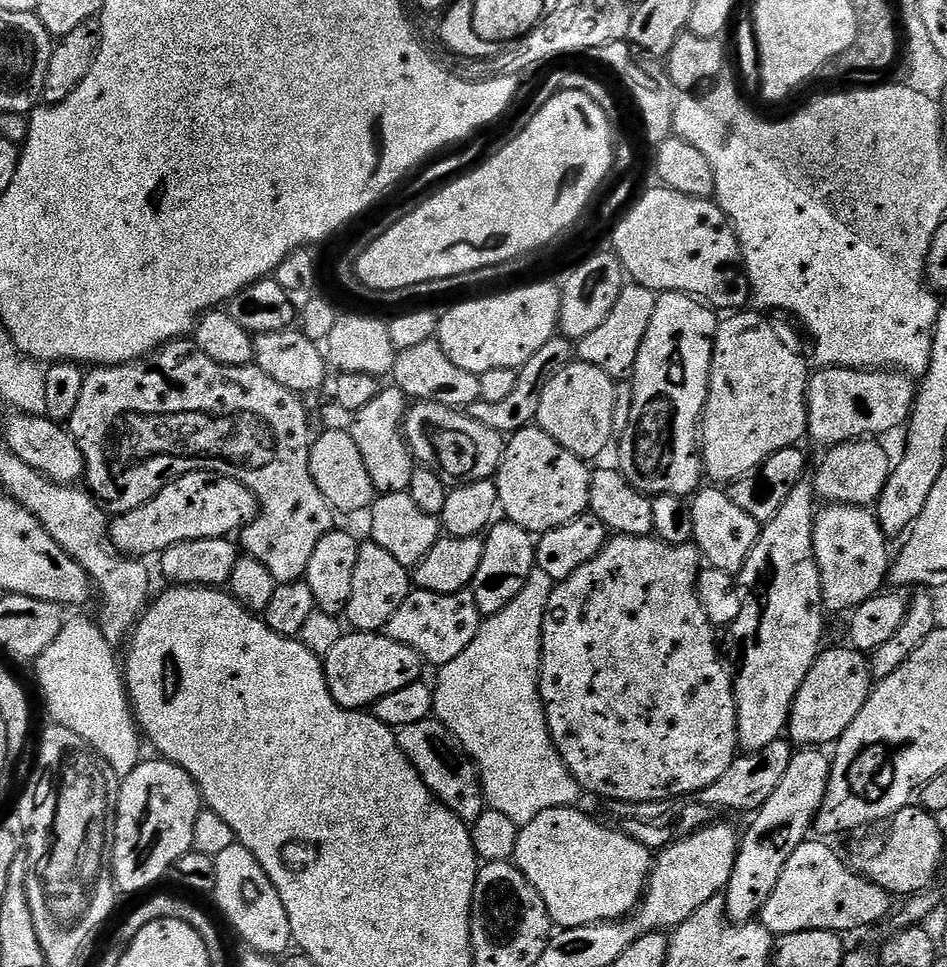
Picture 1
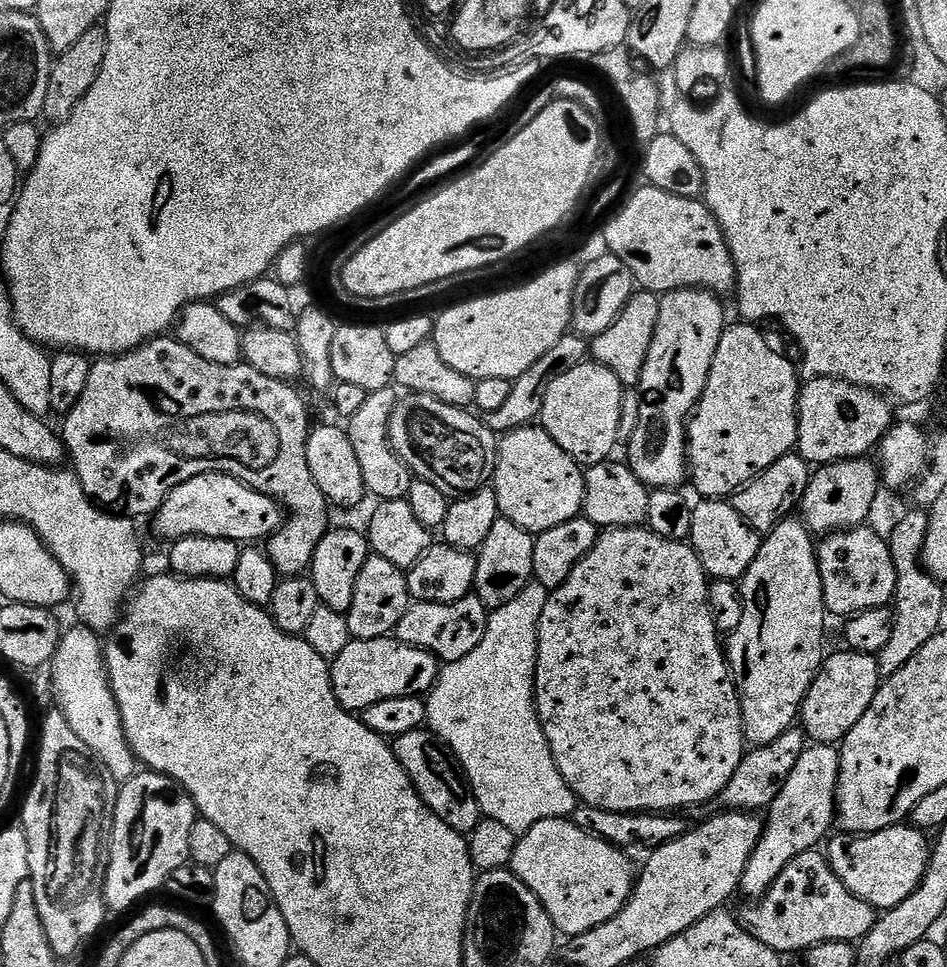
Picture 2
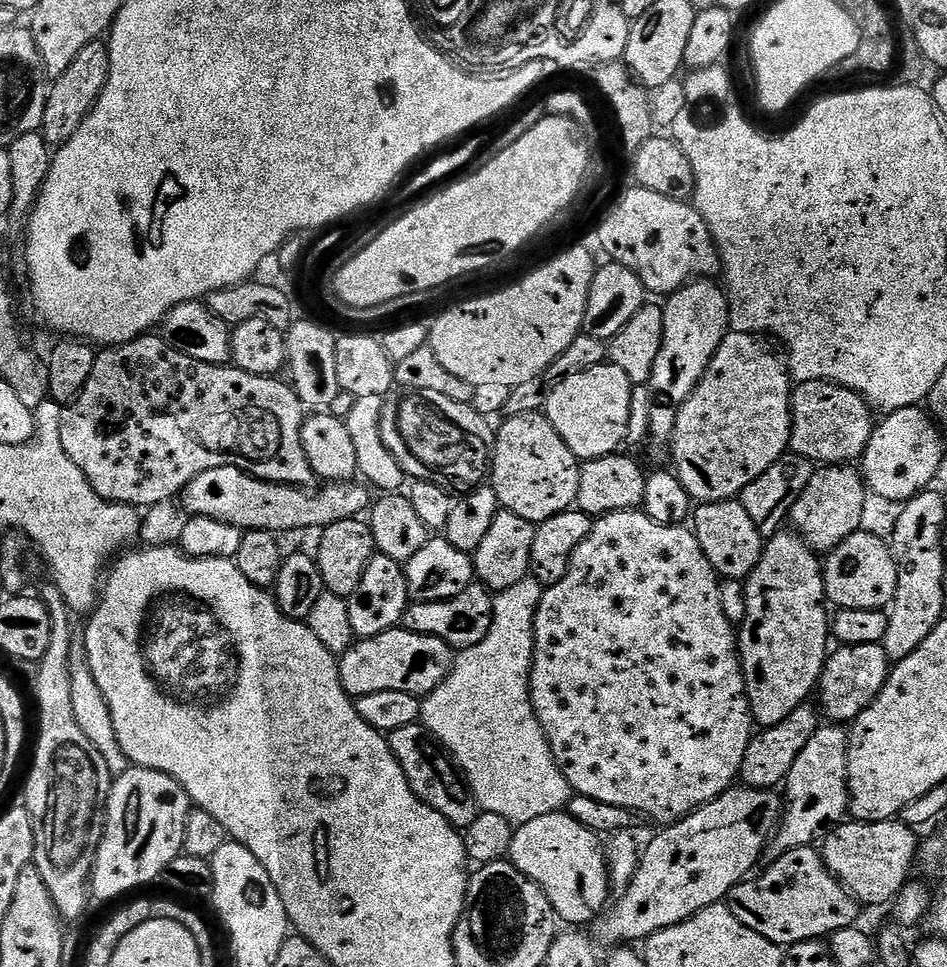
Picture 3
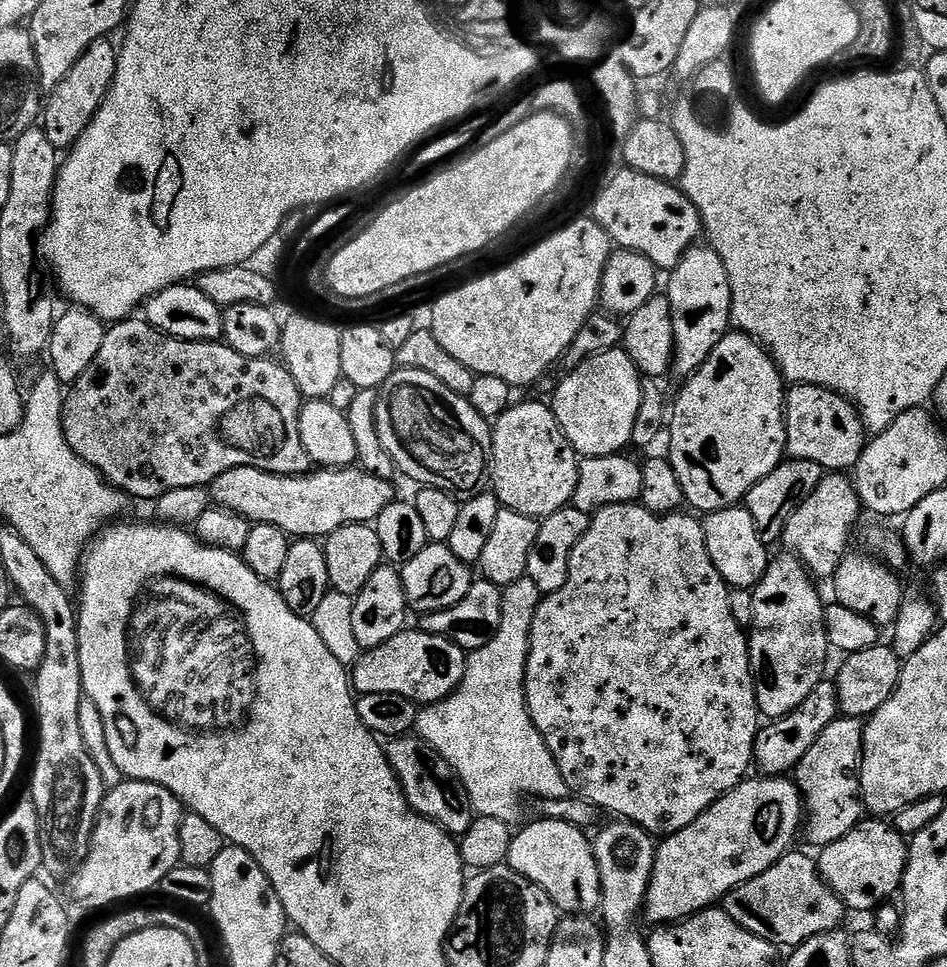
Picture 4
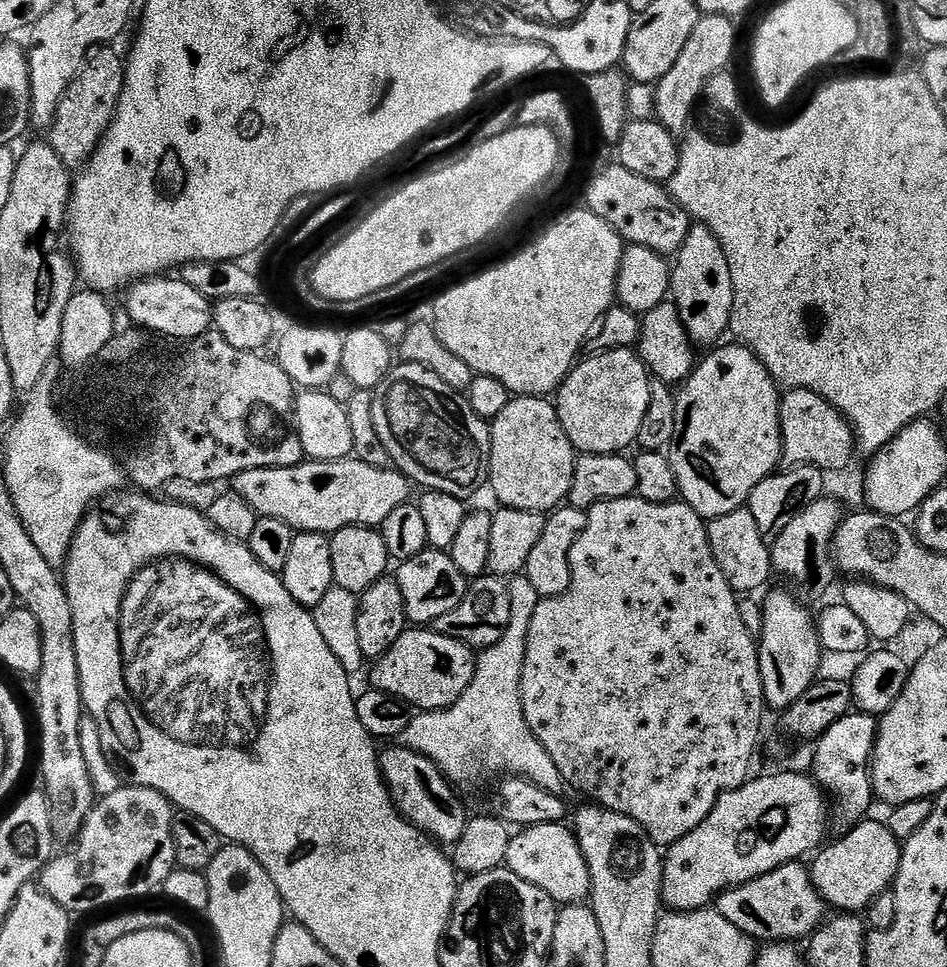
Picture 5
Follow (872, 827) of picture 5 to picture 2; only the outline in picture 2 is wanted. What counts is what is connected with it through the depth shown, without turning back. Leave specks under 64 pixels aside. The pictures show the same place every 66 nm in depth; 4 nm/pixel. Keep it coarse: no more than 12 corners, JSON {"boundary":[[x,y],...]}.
{"boundary":[[893,822],[836,836],[840,880],[873,909],[898,906],[928,869],[930,840]]}

